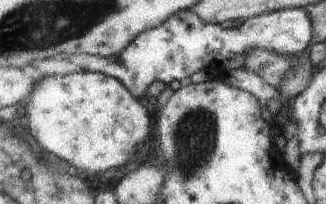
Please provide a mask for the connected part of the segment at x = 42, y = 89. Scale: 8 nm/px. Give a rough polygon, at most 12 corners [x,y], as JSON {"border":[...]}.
{"border":[[114,77],[40,79],[28,126],[85,176],[124,166],[148,110]]}

